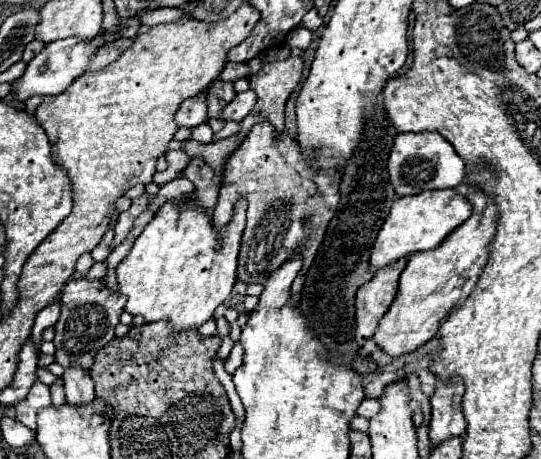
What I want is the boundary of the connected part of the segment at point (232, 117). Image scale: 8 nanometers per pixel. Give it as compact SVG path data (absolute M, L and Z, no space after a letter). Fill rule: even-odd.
M249 89L245 93L239 93L221 113L221 119L223 121L243 121L247 117L247 113L253 109L257 97L255 93Z

